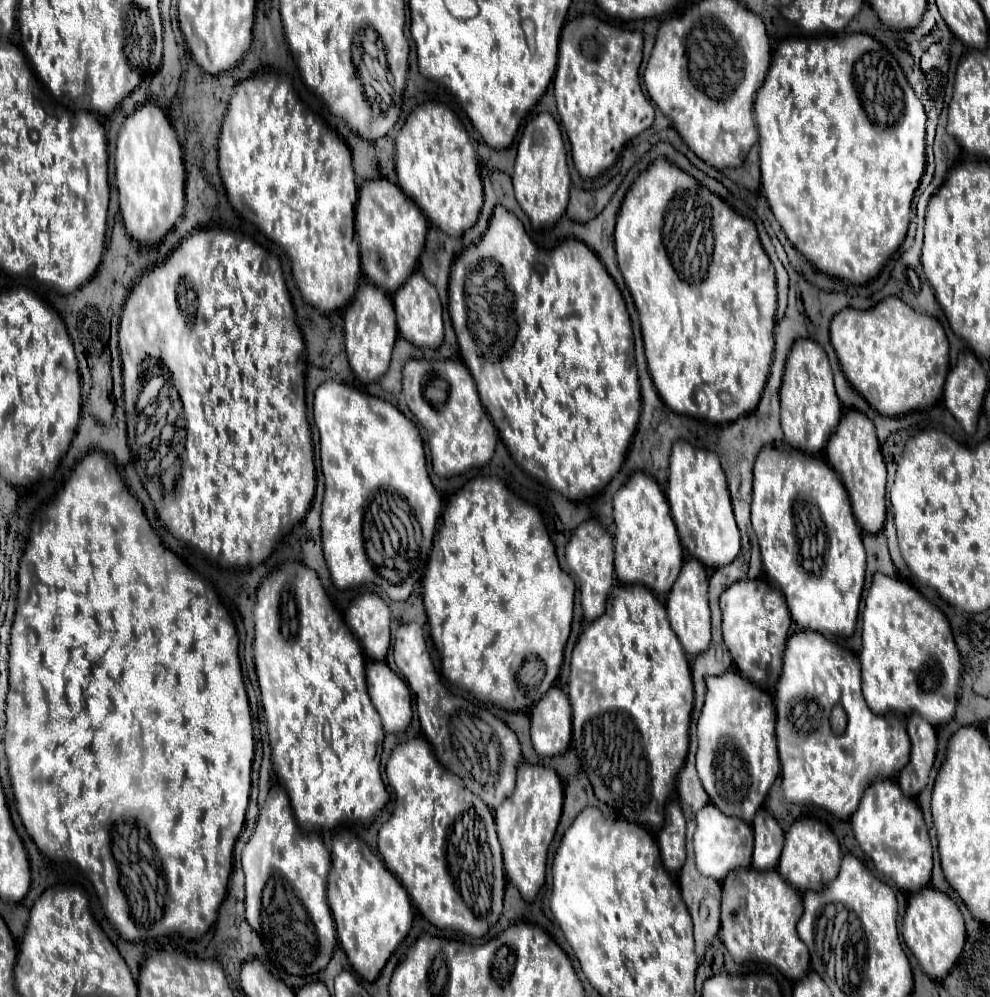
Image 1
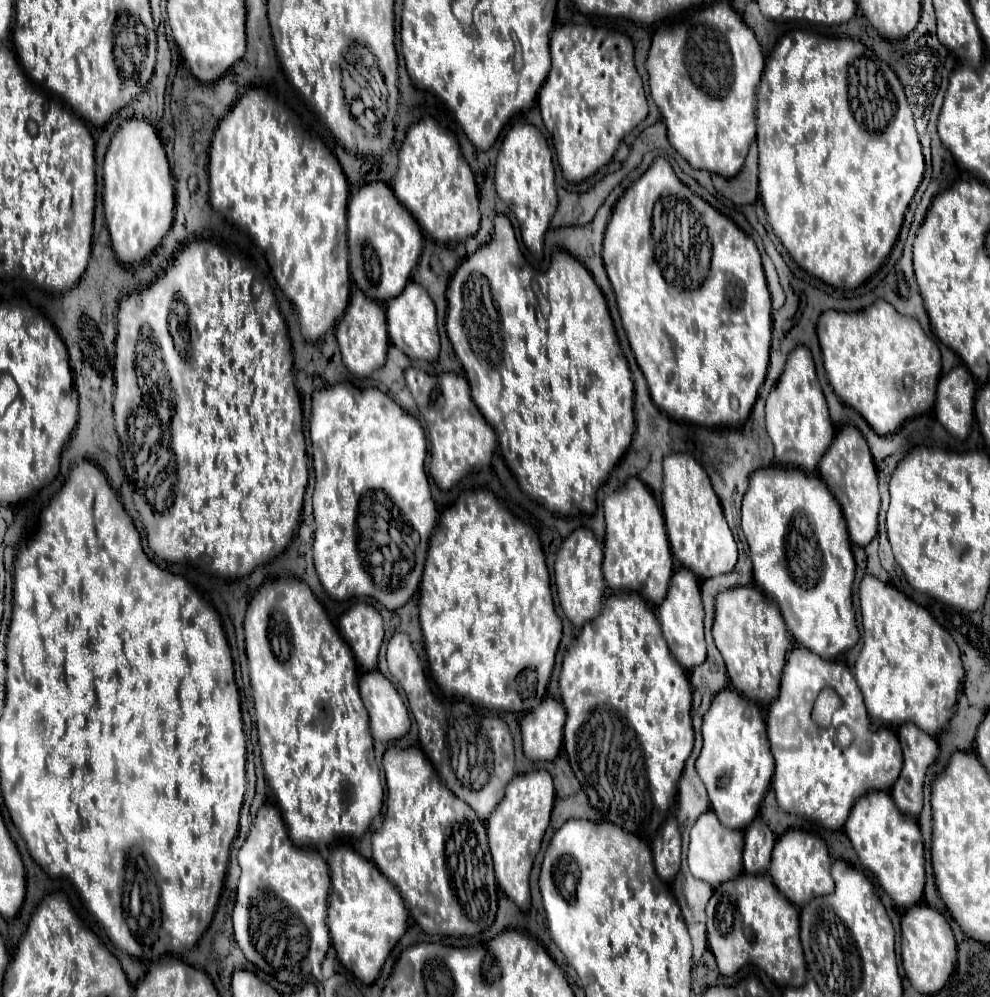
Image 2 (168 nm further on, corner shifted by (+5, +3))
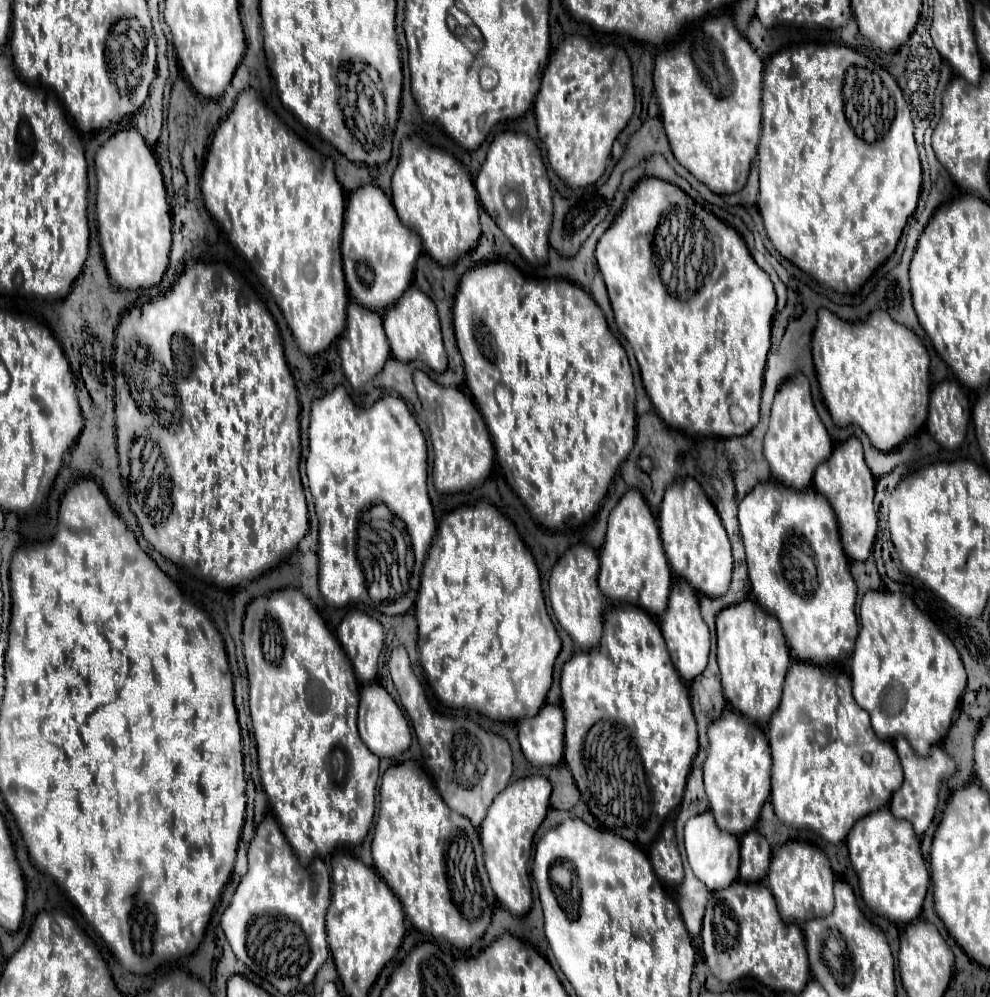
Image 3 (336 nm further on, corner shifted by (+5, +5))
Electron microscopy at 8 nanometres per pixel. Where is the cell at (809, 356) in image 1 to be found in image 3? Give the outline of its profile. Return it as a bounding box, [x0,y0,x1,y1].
[764,374,834,490]

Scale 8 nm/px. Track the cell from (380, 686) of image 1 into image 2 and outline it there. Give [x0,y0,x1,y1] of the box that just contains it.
[360,670,410,742]

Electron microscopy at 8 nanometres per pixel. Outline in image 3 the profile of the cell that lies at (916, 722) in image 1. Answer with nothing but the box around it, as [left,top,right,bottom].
[890,738,956,836]

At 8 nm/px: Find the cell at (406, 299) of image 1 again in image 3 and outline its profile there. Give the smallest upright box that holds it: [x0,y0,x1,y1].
[384,286,446,372]

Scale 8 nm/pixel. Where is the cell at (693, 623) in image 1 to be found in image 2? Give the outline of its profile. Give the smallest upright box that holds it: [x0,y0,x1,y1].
[658,568,706,670]

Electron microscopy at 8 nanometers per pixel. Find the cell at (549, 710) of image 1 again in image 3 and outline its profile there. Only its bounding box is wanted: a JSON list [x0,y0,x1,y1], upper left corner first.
[518,704,564,766]

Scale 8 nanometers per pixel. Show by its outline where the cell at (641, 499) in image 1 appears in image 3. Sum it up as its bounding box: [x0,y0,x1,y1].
[600,490,670,618]

